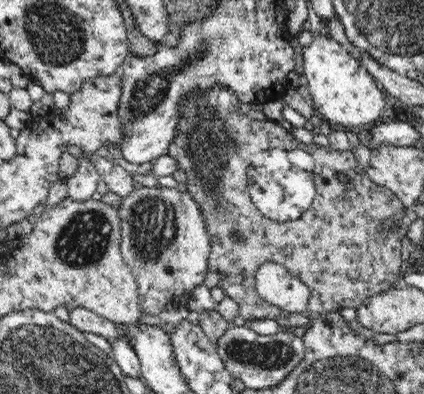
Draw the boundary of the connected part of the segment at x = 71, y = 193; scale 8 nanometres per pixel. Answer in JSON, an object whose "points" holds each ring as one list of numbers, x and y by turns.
{"points":[[85,155,85,158,78,158,78,163,76,172,68,178,67,196,74,201,83,201,96,192,96,185,101,178,90,157]]}

